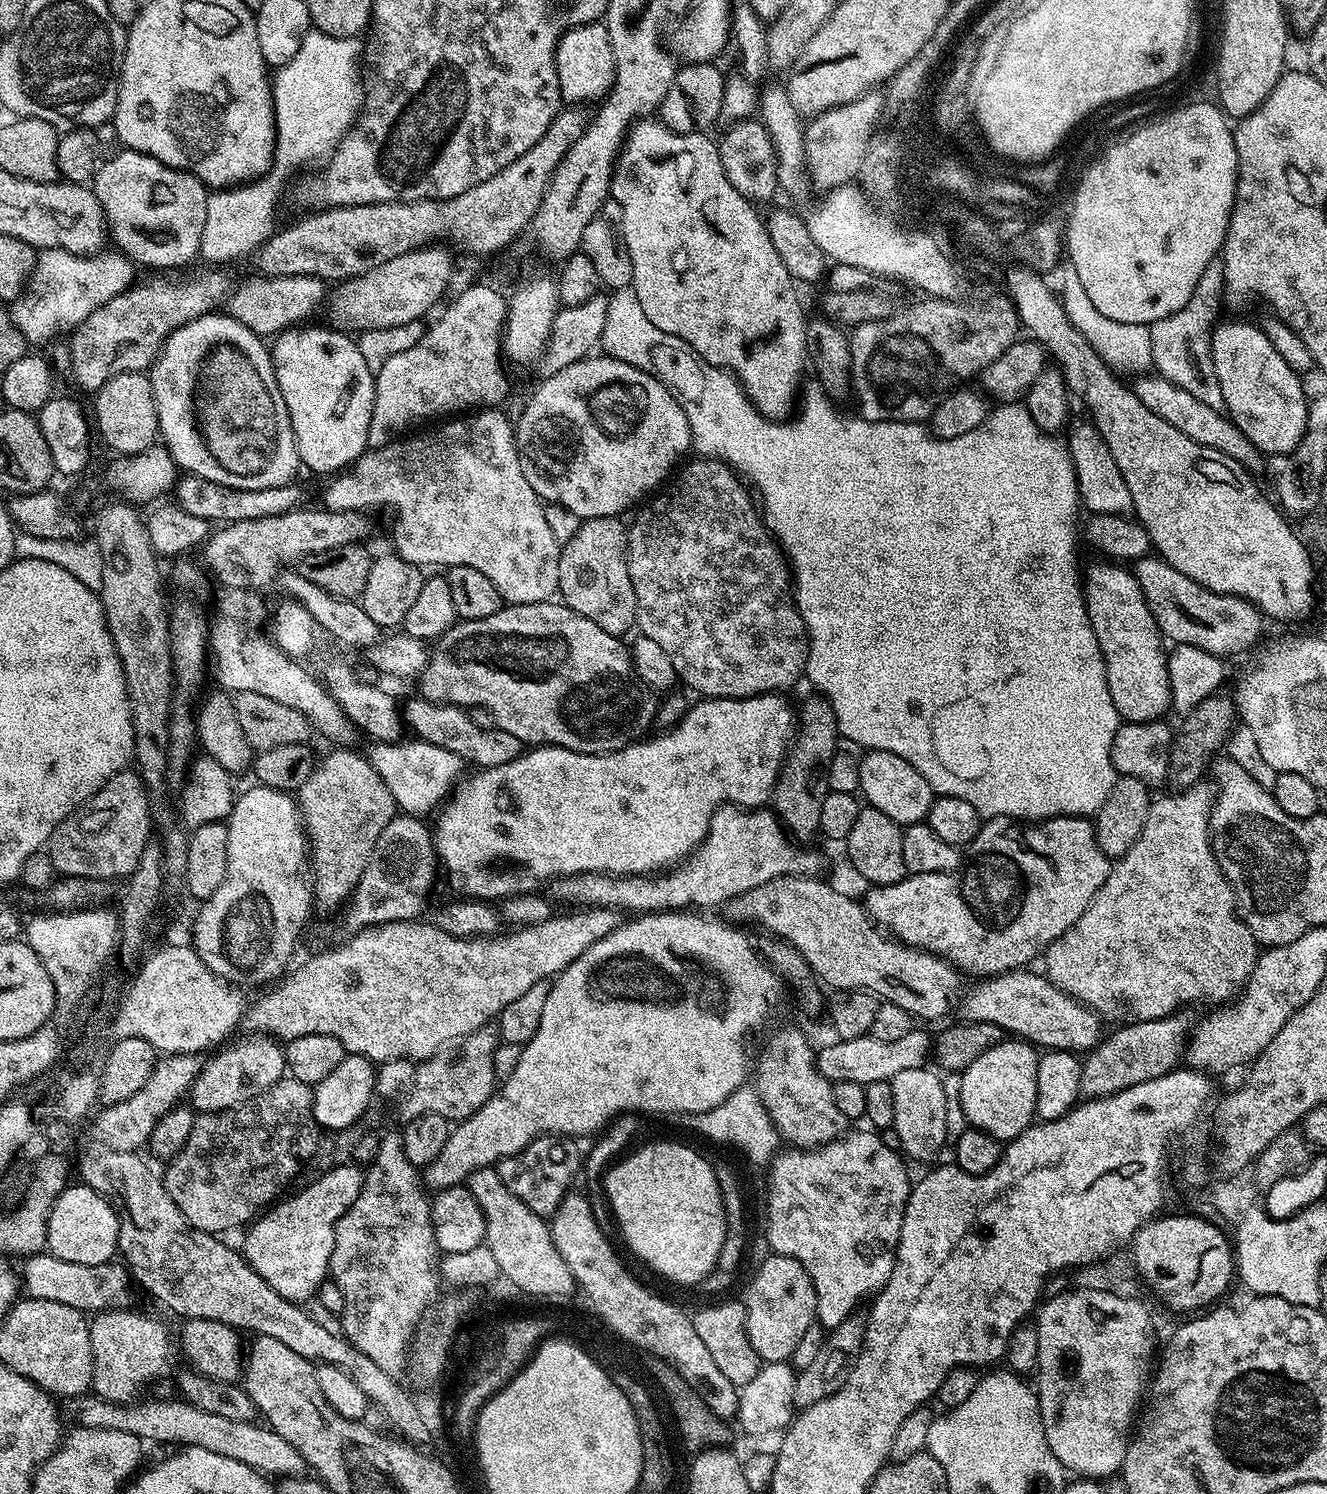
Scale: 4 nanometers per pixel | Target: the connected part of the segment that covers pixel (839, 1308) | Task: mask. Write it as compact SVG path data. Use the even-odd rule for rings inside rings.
M867 1130L868 1132L852 1132L849 1131L847 1134L840 1137L838 1140L831 1140L829 1144L823 1145L819 1150L805 1150L802 1148L793 1147L792 1152L784 1152L781 1151L779 1155L775 1157L771 1161L770 1167L772 1169L768 1172L768 1244L772 1247L771 1251L775 1253L777 1256L789 1256L790 1258L794 1258L798 1263L801 1264L802 1267L806 1270L806 1274L810 1274L810 1282L814 1286L814 1290L816 1291L816 1318L817 1321L822 1325L825 1324L825 1329L831 1330L839 1326L842 1322L846 1322L846 1318L848 1316L853 1315L857 1311L856 1307L859 1306L860 1300L867 1301L869 1298L875 1297L877 1293L883 1289L884 1283L890 1278L890 1274L892 1273L892 1267L894 1266L894 1262L896 1261L896 1247L898 1246L898 1242L900 1241L900 1231L902 1230L902 1218L904 1217L904 1211L906 1210L906 1206L908 1205L908 1195L912 1193L912 1185L914 1183L913 1177L908 1177L908 1168L909 1165L905 1163L902 1159L901 1153L894 1149L886 1146L883 1138L880 1134L877 1134L875 1131Z

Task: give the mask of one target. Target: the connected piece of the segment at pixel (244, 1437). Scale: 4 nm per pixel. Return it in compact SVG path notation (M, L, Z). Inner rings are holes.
M99 1398L88 1399L79 1401L80 1409L76 1412L77 1418L80 1419L77 1420L79 1427L126 1430L137 1436L141 1442L157 1440L160 1444L180 1444L176 1446L210 1450L214 1454L222 1454L222 1458L234 1458L268 1478L305 1475L306 1465L302 1454L298 1454L298 1450L294 1450L294 1446L290 1446L290 1442L286 1442L282 1434L263 1423L222 1418L218 1414L198 1410L192 1404L185 1403L182 1398L148 1398L143 1402L130 1404L111 1404L109 1400Z

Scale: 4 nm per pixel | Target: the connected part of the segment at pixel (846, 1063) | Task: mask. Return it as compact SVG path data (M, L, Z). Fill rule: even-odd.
M920 1026L913 1027L910 1034L905 1034L895 1042L878 1042L878 1038L869 1034L849 1040L837 1039L835 1043L828 1044L824 1049L816 1052L818 1070L833 1084L858 1082L866 1085L879 1080L892 1081L898 1074L902 1074L902 1070L925 1067L934 1052L933 1037L931 1035L928 1037Z

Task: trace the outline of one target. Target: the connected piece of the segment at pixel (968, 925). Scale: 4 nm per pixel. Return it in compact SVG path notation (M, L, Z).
M993 816L985 819L980 825L980 833L972 840L970 845L973 864L965 863L962 871L939 872L938 874L909 874L897 884L881 884L869 887L868 897L863 897L862 903L868 910L868 915L883 926L897 940L903 944L909 944L912 948L924 948L927 952L935 952L937 956L943 956L950 963L956 965L957 969L965 973L977 972L977 977L987 978L1001 972L1011 972L1023 969L1032 959L1039 957L1066 929L1083 914L1086 906L1094 898L1094 894L1106 882L1114 867L1113 861L1098 846L1096 837L1096 825L1091 819L1082 816L1055 816L1049 820L1042 820L1035 824L1032 822L1021 822L1011 816Z

